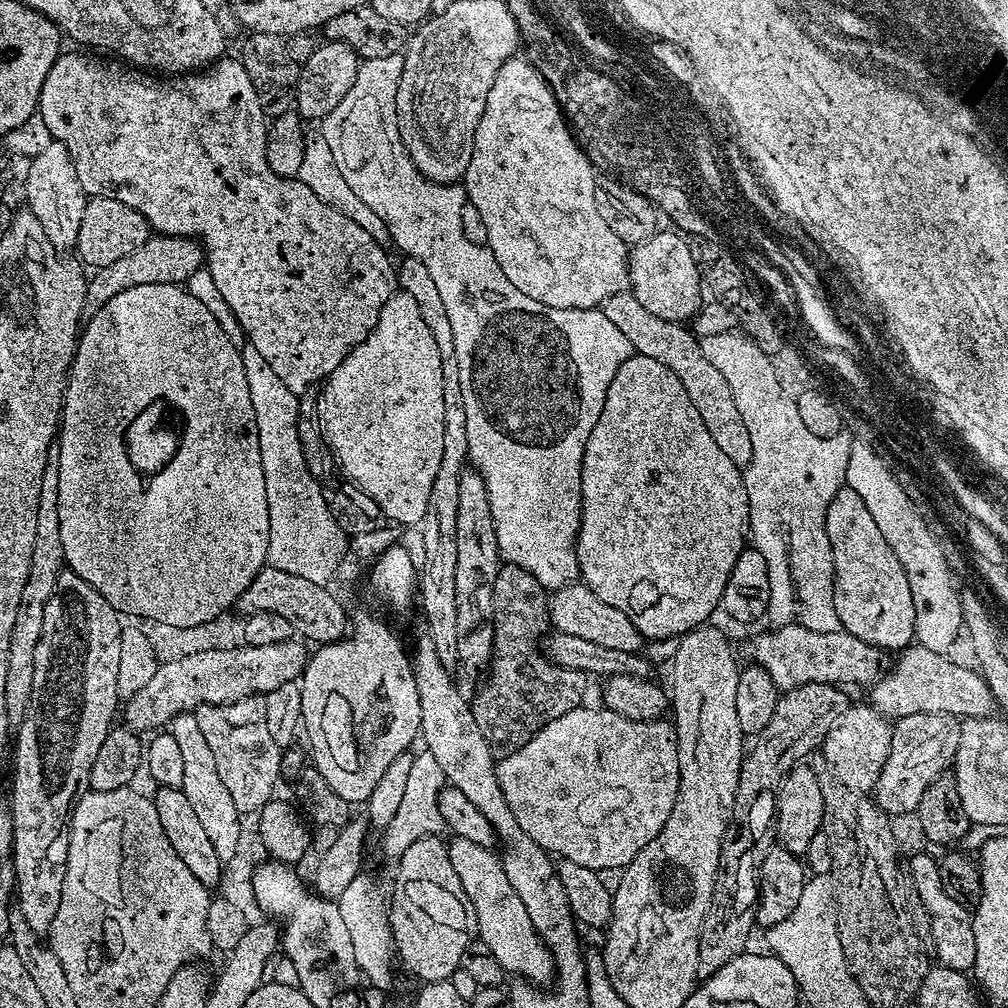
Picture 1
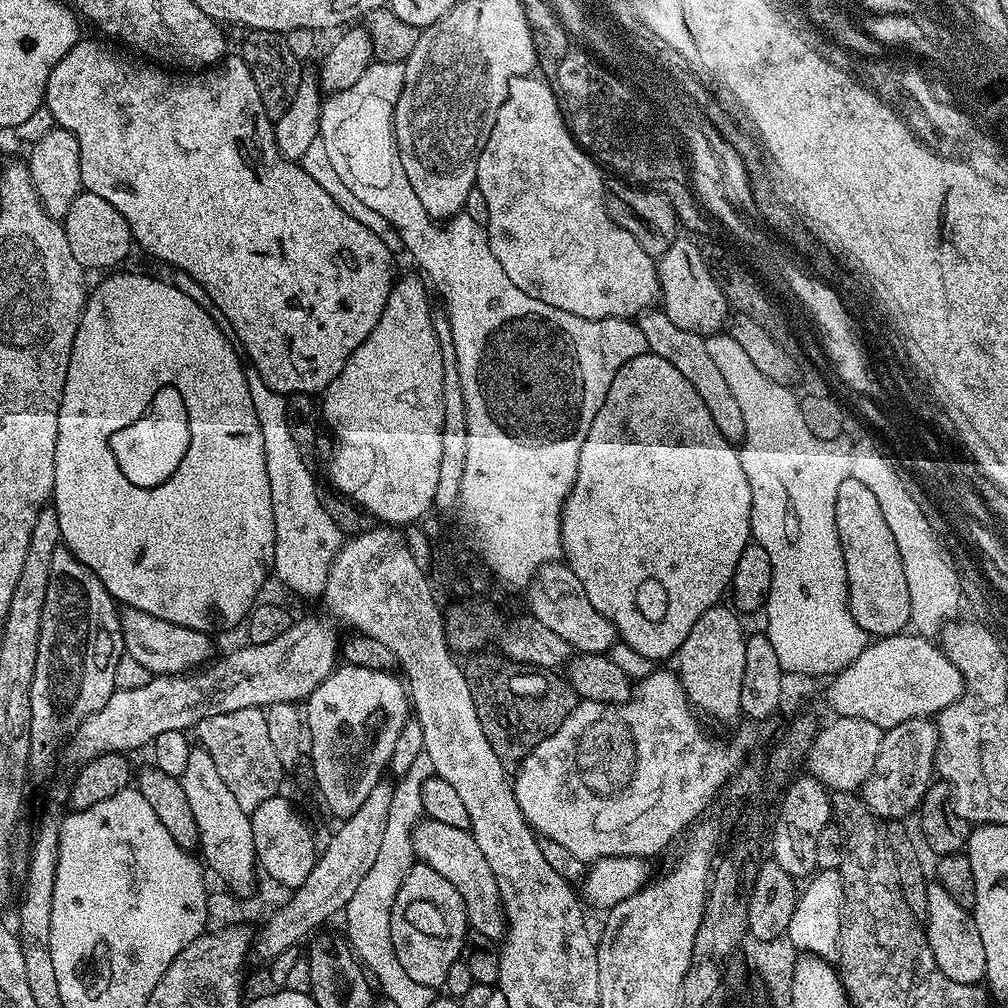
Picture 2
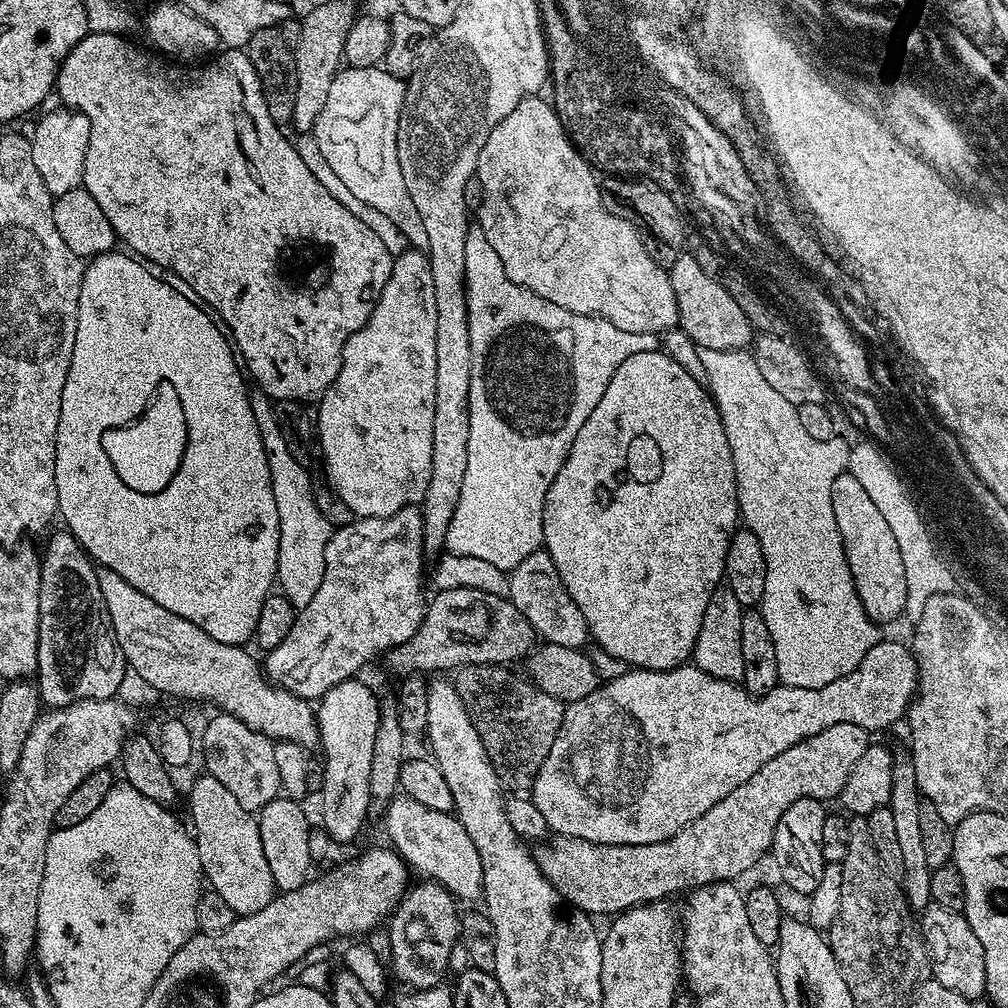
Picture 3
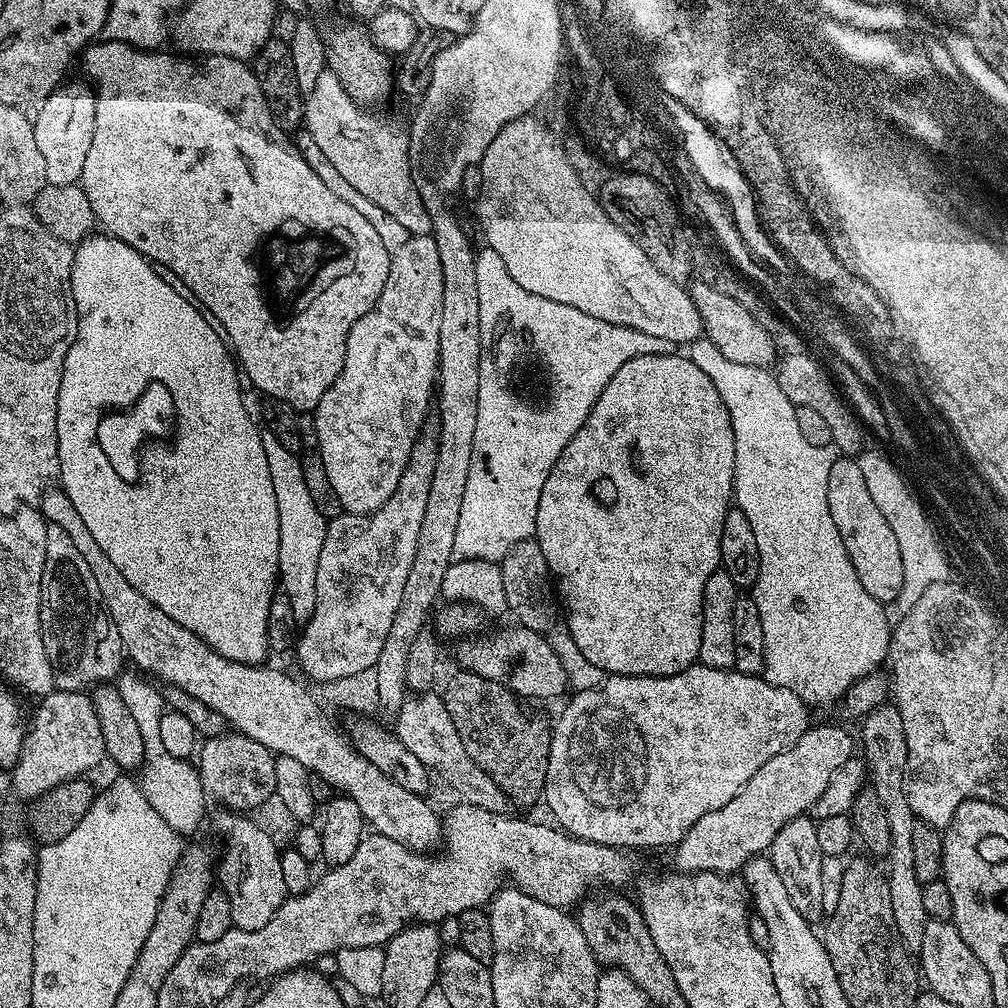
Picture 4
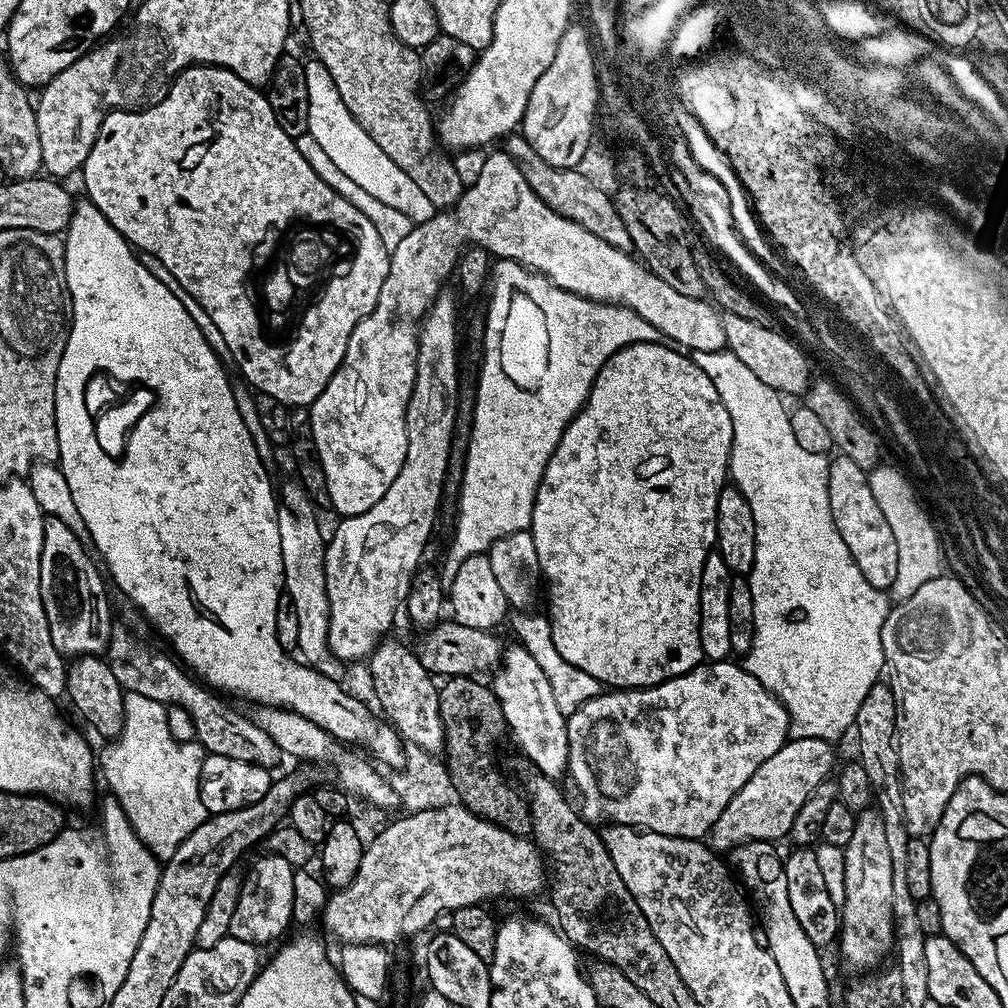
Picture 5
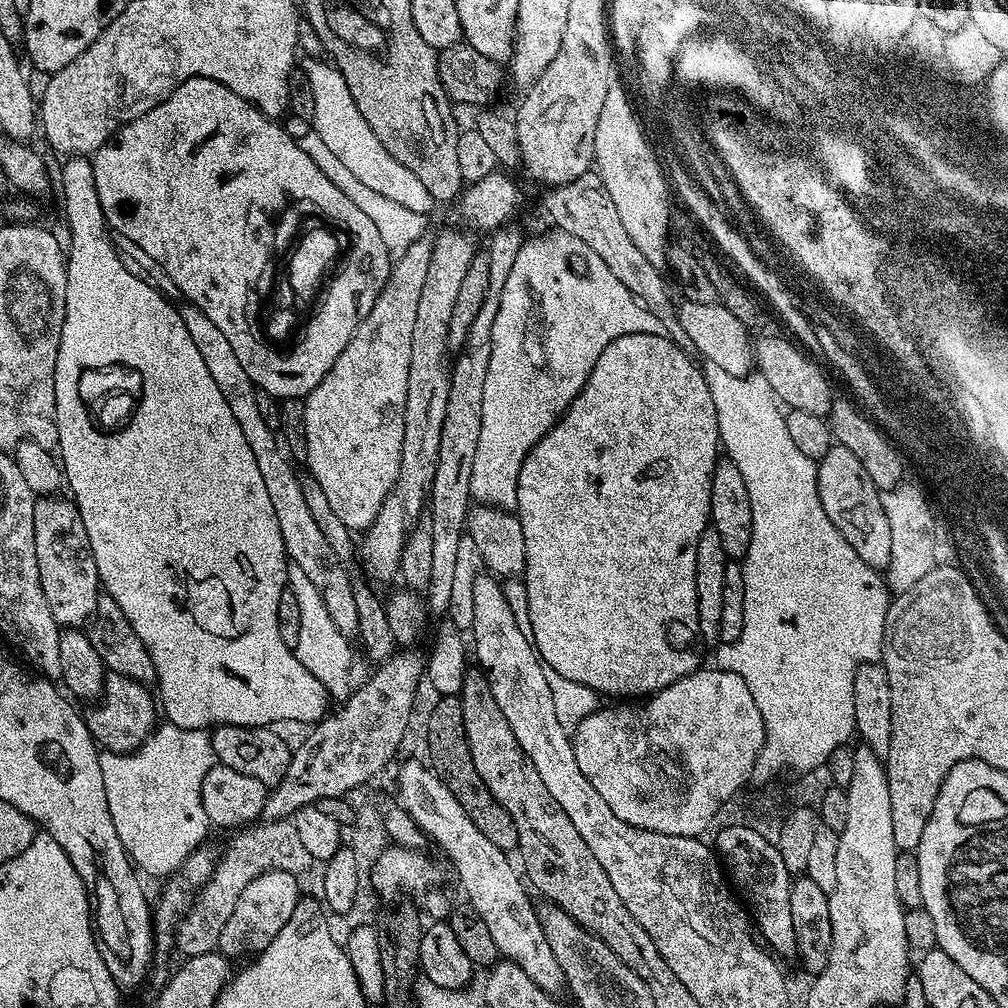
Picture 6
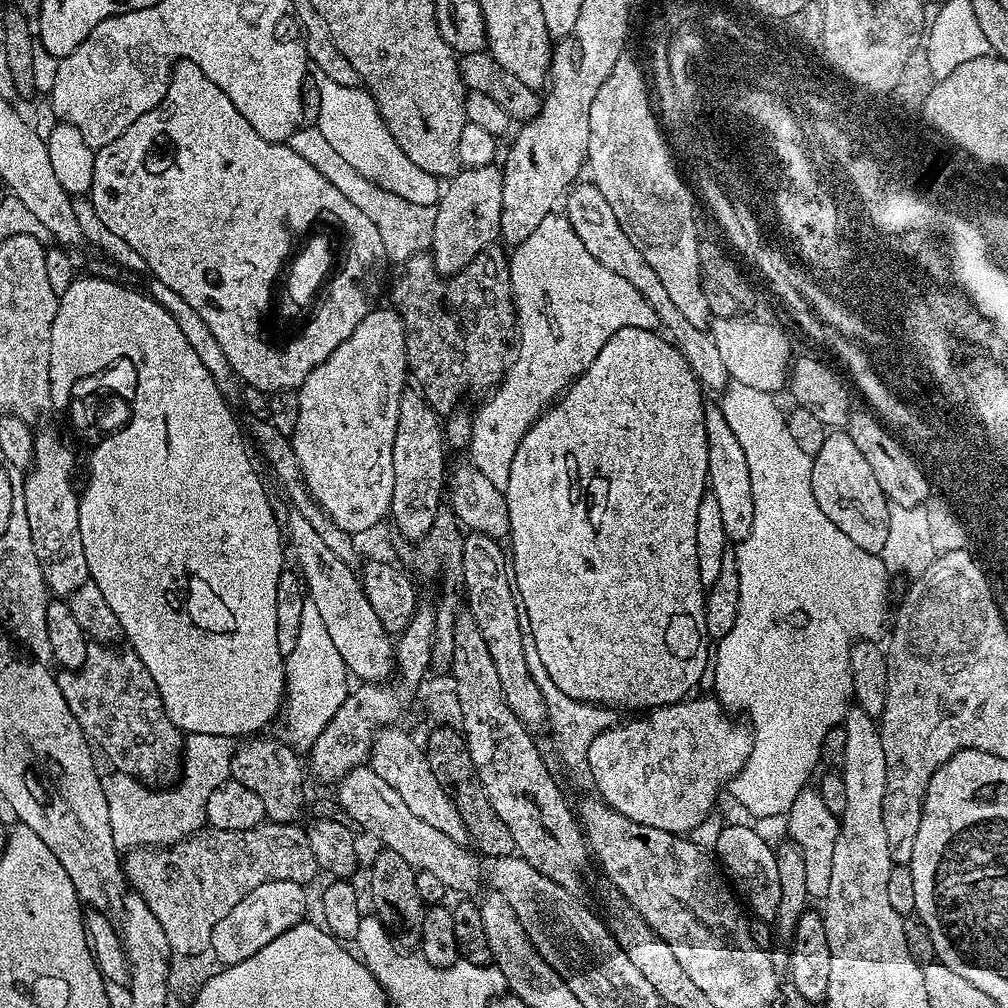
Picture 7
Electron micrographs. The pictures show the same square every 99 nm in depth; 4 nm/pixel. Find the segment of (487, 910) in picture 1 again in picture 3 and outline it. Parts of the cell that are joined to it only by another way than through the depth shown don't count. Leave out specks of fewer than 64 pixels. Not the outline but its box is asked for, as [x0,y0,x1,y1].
[383,794,484,901]

